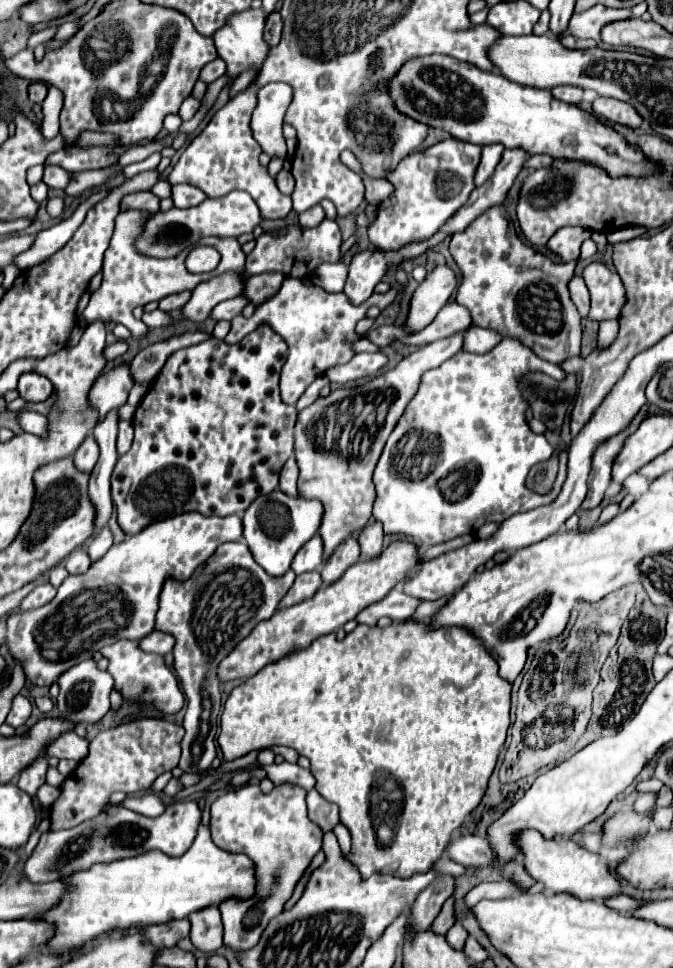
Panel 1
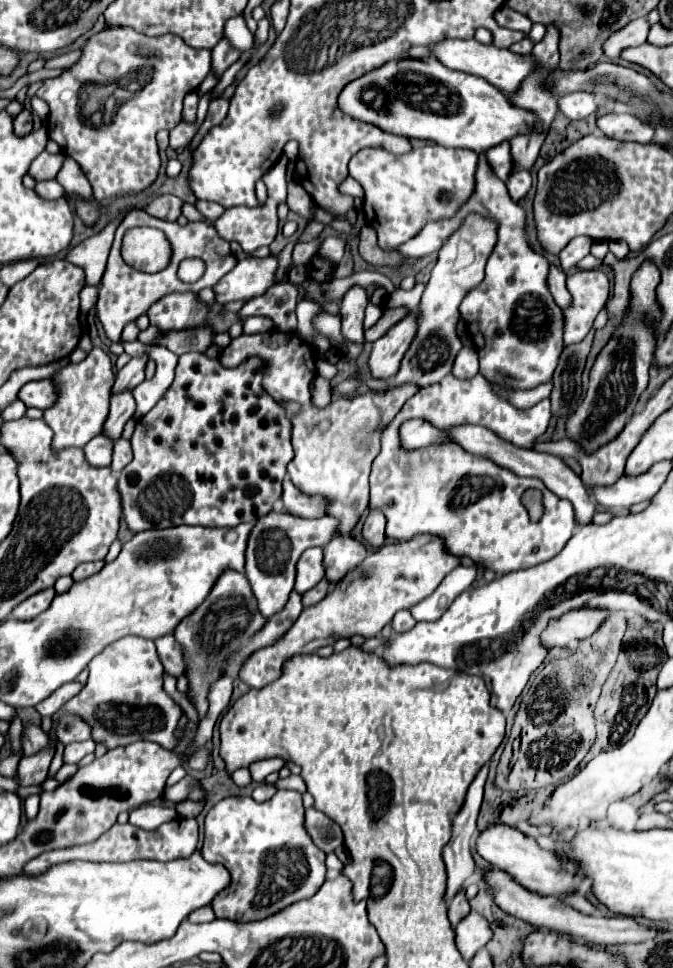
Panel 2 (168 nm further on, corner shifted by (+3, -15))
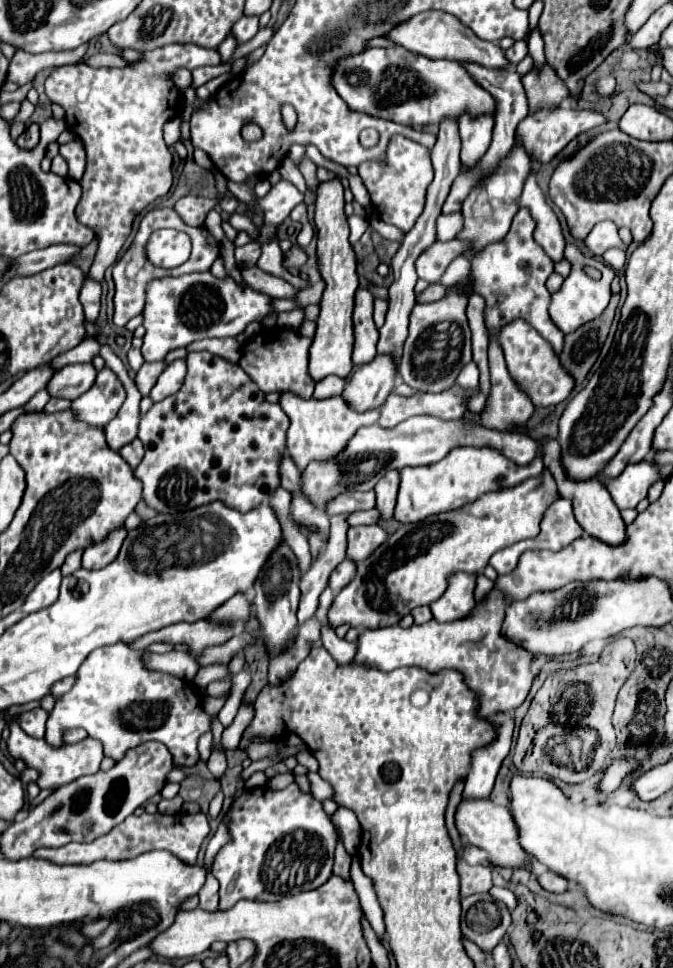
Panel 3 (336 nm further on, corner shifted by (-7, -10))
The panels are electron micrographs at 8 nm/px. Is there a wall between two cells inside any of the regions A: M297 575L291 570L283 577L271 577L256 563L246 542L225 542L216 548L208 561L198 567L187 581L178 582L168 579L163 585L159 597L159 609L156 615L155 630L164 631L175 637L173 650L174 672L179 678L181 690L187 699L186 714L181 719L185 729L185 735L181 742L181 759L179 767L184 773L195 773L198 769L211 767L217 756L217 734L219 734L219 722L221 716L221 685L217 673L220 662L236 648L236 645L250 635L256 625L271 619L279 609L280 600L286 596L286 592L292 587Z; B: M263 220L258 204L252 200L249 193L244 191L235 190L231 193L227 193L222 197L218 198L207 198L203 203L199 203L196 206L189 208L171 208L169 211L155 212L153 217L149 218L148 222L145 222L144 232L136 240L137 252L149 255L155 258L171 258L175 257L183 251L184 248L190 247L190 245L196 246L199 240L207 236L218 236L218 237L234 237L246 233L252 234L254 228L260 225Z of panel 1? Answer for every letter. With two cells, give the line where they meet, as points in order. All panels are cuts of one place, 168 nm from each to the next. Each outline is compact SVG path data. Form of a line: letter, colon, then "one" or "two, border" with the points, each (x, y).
A: one
B: one

